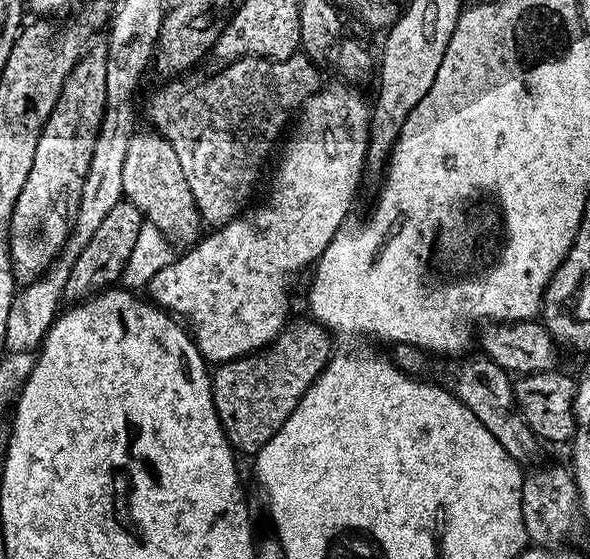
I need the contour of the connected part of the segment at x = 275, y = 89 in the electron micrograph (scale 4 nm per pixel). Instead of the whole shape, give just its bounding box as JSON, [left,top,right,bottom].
[149,54,319,226]

